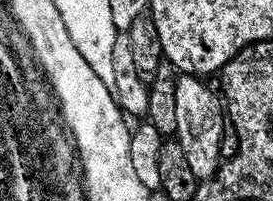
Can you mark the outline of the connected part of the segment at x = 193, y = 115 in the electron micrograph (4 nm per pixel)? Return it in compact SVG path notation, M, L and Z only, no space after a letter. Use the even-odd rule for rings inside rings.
M179 74L176 78L176 129L174 135L180 149L184 149L184 158L187 159L192 173L196 173L199 181L212 178L218 172L220 160L223 158L224 103L219 92L215 88L214 92L206 83L209 82L197 75Z

